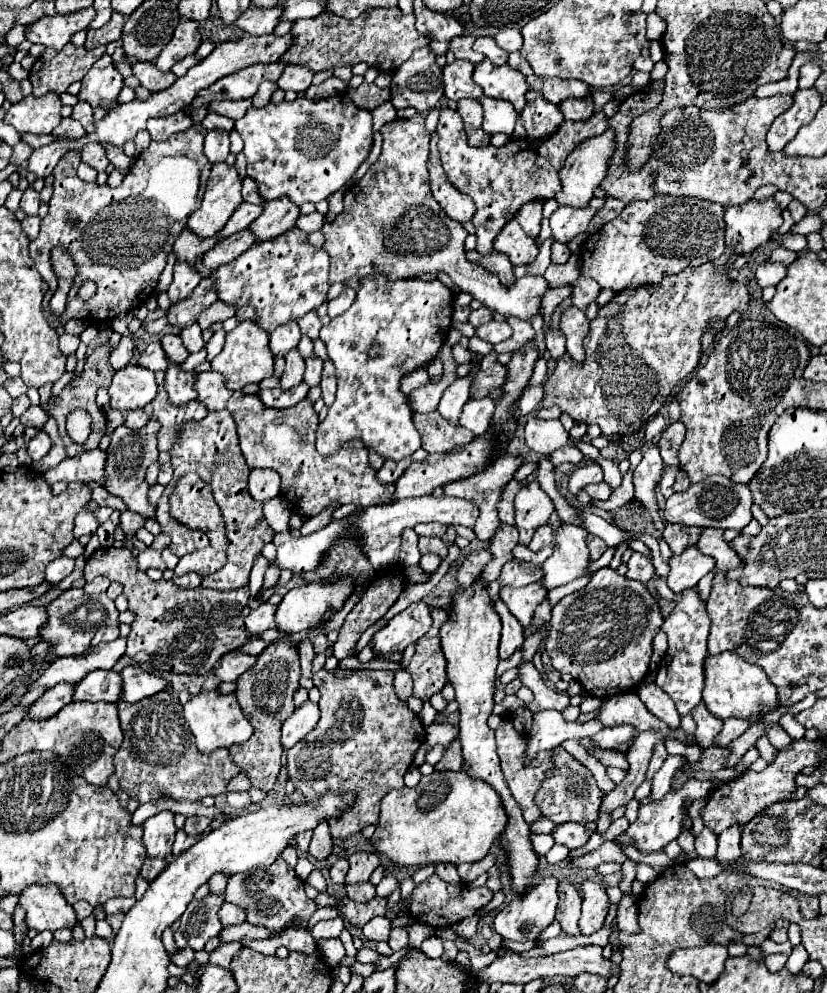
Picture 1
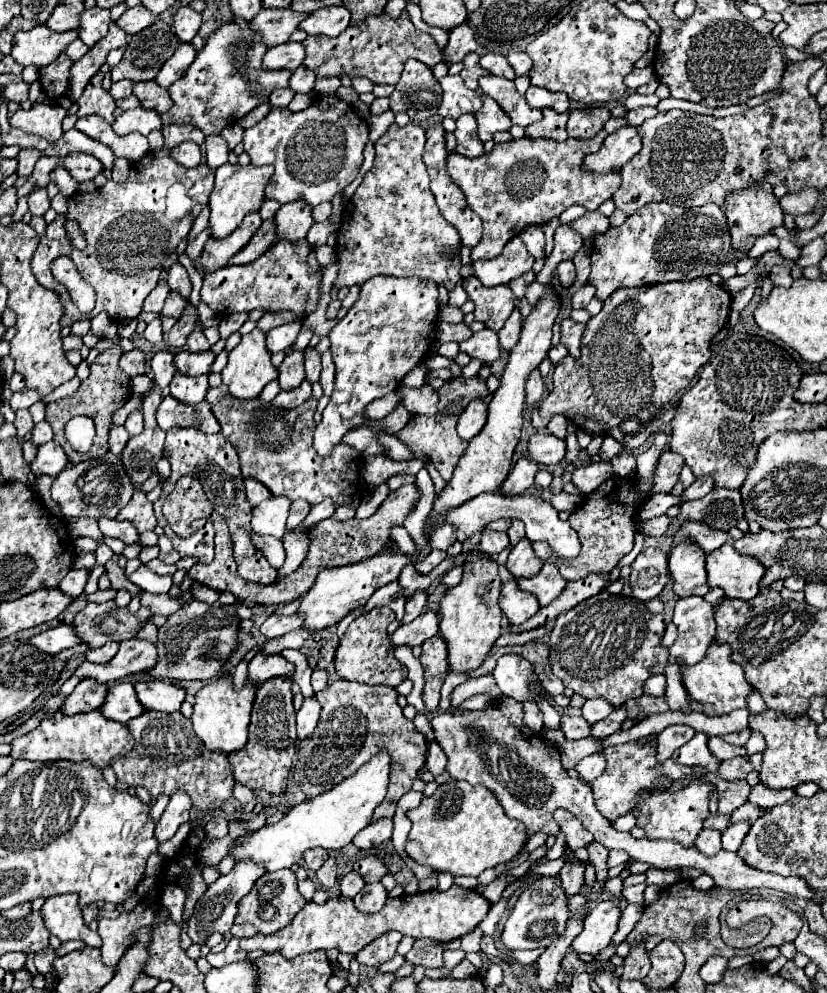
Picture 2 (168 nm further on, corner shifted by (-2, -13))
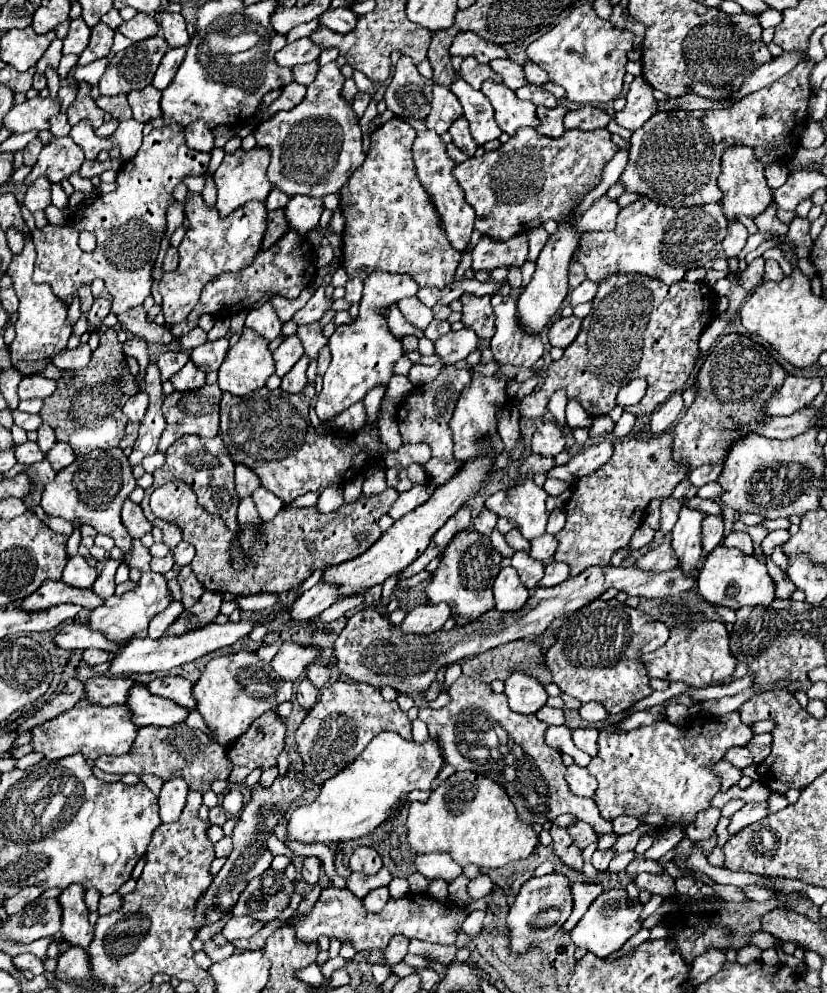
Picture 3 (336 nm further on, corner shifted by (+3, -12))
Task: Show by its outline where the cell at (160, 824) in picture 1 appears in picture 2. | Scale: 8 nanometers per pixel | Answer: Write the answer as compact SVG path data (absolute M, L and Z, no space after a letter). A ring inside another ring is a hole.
M176 792L170 796L170 804L166 806L160 822L156 824L156 840L158 842L168 842L178 826L186 820L190 820L190 810L192 810L192 802L190 796L184 792Z

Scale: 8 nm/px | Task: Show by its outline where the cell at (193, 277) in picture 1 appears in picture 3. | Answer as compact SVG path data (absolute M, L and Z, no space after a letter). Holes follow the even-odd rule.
M169 247L165 253L165 261L163 261L163 271L175 271L179 265L179 253L175 247Z

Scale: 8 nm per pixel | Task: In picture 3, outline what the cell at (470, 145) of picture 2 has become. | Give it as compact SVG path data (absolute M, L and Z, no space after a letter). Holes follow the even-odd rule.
M459 117L459 119L451 125L449 133L451 133L451 137L453 137L453 143L455 143L461 151L465 151L469 157L475 155L477 143L475 143L475 139L473 139L471 133L469 133L469 125L467 125L467 119L465 119L465 117Z

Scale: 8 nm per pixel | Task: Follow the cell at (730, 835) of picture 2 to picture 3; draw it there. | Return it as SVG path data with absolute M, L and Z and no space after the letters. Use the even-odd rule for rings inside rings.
M767 801L763 803L747 803L743 809L739 809L733 817L731 817L731 825L729 825L729 835L735 835L737 831L741 831L743 827L761 821L763 817L769 815L769 805Z

